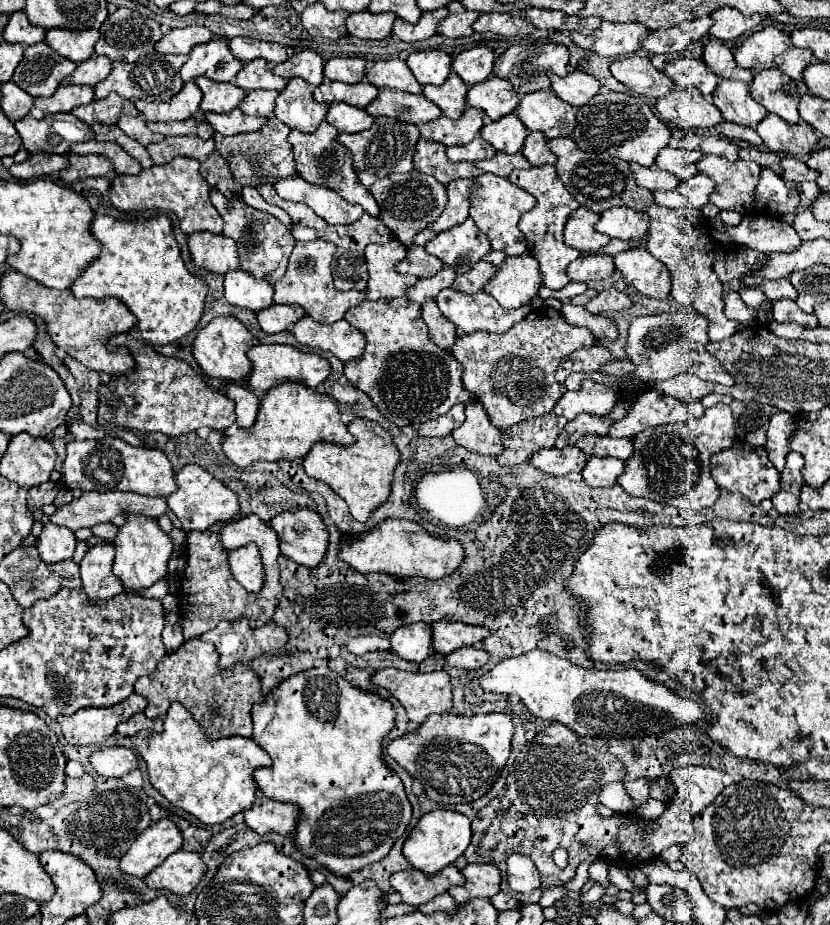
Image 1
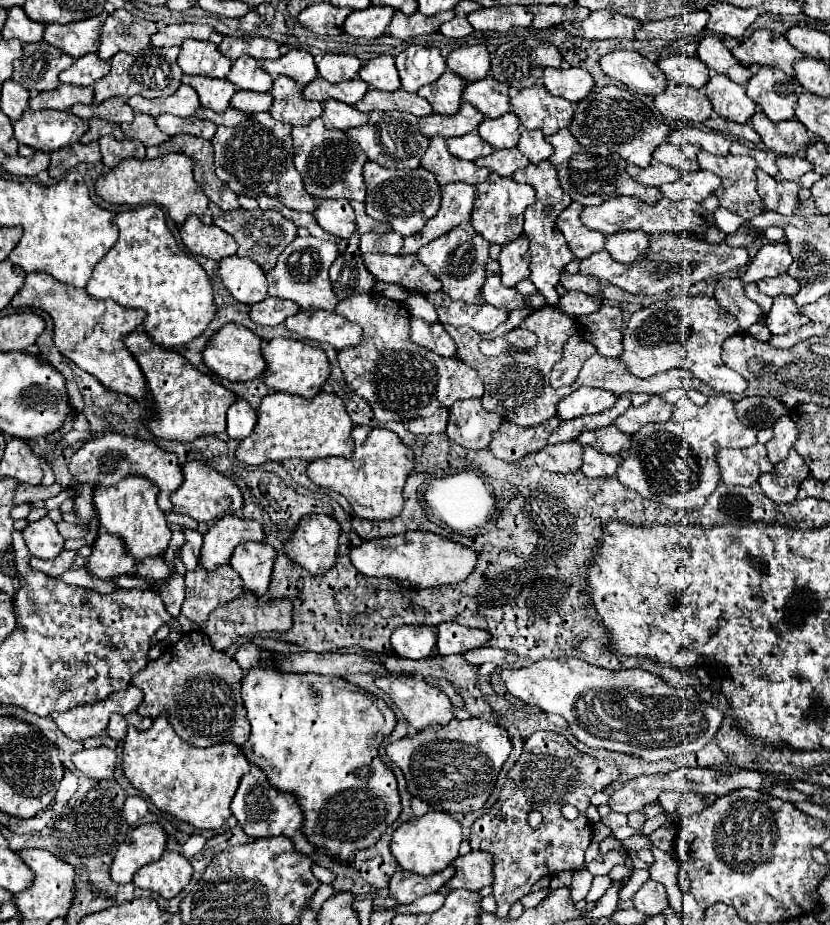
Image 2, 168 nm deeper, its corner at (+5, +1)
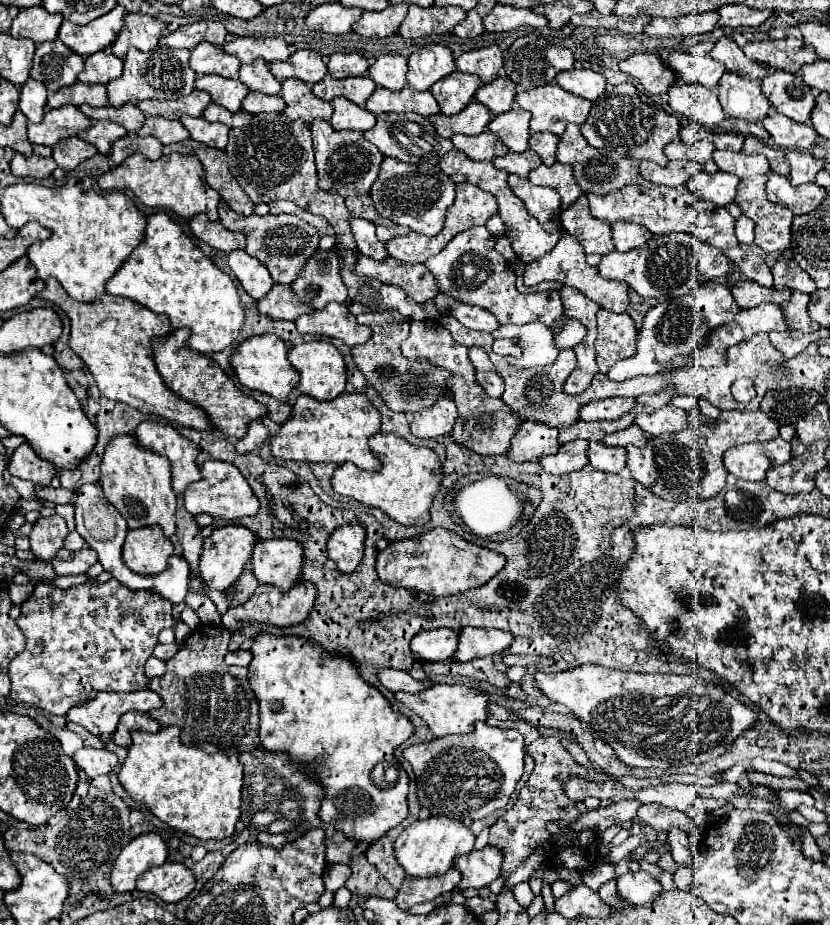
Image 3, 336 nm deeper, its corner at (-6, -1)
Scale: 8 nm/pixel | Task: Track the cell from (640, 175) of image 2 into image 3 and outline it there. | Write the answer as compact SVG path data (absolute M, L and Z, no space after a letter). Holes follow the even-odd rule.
M650 161L640 163L640 175L646 181L670 187L686 183L698 171L702 171L702 165L698 165L698 161L668 161L666 167L654 165Z

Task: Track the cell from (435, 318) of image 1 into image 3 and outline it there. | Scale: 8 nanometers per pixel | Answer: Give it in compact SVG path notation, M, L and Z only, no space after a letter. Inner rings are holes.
M416 321L410 327L408 339L402 343L404 357L416 359L416 361L430 361L430 365L446 369L452 377L448 377L448 391L458 407L458 419L452 429L452 439L474 453L480 455L500 455L508 453L510 439L516 435L518 427L522 425L522 419L502 401L488 397L486 391L478 385L476 375L472 371L470 359L468 359L468 347L456 343L446 327L442 327L436 321Z

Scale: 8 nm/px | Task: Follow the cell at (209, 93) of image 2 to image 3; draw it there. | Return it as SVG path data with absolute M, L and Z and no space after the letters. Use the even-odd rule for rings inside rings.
M200 75L196 87L206 91L214 103L226 107L228 111L240 111L240 103L248 93L248 87L238 79L224 79L220 75Z

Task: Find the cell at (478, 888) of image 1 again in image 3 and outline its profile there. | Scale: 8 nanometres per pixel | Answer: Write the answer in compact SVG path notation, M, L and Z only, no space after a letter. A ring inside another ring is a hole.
M492 845L484 849L474 849L472 853L458 857L458 861L454 861L454 869L462 873L458 889L466 887L480 889L484 885L490 885L500 875L500 865L502 865L502 851Z

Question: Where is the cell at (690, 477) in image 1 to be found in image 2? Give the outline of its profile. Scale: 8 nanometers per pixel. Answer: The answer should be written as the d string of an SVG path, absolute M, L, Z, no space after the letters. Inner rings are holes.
M713 395L703 407L697 407L689 397L683 397L675 405L673 419L667 423L643 425L631 437L631 449L621 451L621 465L617 469L617 479L637 491L641 497L663 503L673 509L695 511L701 509L705 499L719 485L715 453L721 447L747 447L757 443L757 431L745 427L735 417L733 401L723 395Z

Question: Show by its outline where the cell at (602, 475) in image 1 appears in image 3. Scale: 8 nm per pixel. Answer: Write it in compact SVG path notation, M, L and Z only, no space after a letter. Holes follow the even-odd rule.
M592 441L588 445L588 461L594 469L618 473L626 467L626 449L624 447L608 447L604 443Z

